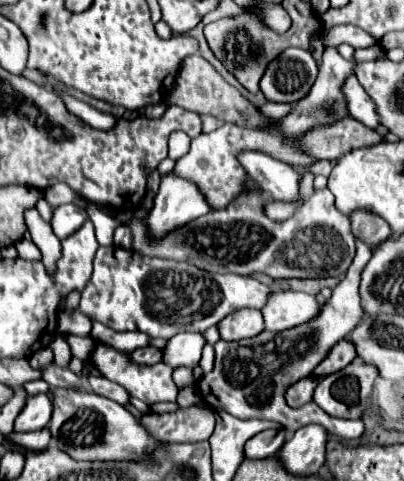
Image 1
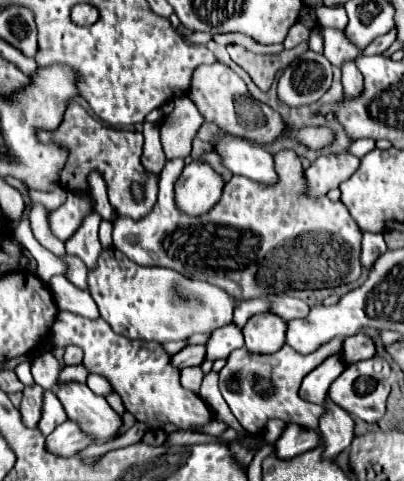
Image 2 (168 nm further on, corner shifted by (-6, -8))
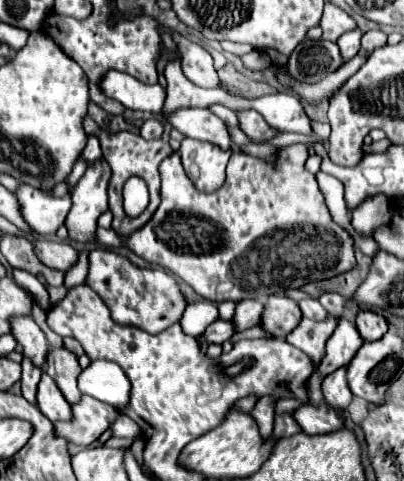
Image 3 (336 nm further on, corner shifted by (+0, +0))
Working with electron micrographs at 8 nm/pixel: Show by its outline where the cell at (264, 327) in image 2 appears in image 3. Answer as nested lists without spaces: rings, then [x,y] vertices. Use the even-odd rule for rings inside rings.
[[[277,292],[277,296],[269,296],[265,302],[265,316],[263,316],[263,326],[277,338],[285,338],[289,330],[293,330],[301,322],[301,308],[299,304]]]

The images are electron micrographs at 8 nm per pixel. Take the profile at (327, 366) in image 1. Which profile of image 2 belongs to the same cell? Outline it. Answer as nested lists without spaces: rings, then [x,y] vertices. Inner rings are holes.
[[[355,334],[345,338],[343,342],[343,352],[341,352],[341,360],[349,366],[355,364],[359,360],[367,360],[375,354],[375,344],[371,338],[367,338],[365,334]]]

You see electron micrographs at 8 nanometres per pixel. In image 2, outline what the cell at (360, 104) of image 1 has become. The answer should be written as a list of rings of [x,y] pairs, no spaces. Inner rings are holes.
[[[347,62],[343,66],[343,80],[341,82],[343,82],[345,100],[353,100],[353,98],[359,98],[363,94],[363,76],[355,68],[355,62]]]

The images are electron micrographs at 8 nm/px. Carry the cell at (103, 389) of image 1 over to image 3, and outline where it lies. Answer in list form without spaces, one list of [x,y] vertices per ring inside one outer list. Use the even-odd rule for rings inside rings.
[[[81,396],[81,400],[73,404],[73,414],[75,418],[71,422],[55,422],[55,432],[81,446],[95,442],[119,416],[115,408],[109,408],[109,404],[101,404],[91,396]]]

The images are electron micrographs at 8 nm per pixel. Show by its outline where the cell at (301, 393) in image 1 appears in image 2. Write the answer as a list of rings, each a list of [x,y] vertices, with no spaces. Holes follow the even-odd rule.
[[[339,354],[327,358],[319,368],[315,368],[301,384],[299,388],[299,396],[307,402],[313,404],[323,404],[327,398],[327,388],[329,384],[339,376],[339,372],[343,372],[343,368],[347,368],[341,360]]]

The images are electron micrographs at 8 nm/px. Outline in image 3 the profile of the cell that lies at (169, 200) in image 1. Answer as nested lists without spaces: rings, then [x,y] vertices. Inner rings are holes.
[[[183,138],[179,156],[187,176],[201,192],[213,192],[225,182],[225,166],[233,150],[223,150],[217,144]]]

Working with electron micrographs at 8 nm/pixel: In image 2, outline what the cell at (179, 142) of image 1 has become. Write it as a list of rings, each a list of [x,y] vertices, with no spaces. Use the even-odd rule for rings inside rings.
[[[283,150],[275,154],[275,170],[279,172],[279,184],[267,188],[265,184],[255,184],[245,176],[233,176],[225,184],[223,196],[217,206],[207,212],[207,216],[183,216],[175,208],[174,185],[185,162],[183,158],[169,160],[159,174],[159,191],[155,208],[141,220],[131,220],[127,216],[117,216],[113,222],[113,242],[127,258],[143,266],[167,266],[183,272],[185,276],[195,276],[207,280],[225,292],[231,292],[237,300],[251,300],[263,296],[263,292],[287,292],[301,288],[335,288],[341,284],[355,282],[361,276],[361,232],[351,220],[343,202],[331,202],[327,196],[319,200],[309,200],[303,196],[305,174],[301,168],[301,158],[293,150]]]

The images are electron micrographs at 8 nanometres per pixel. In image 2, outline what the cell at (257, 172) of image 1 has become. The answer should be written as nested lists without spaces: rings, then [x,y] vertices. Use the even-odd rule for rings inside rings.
[[[223,138],[215,142],[215,150],[223,156],[223,164],[233,174],[247,176],[267,186],[275,186],[279,182],[273,156],[265,148],[251,144],[247,140]]]

